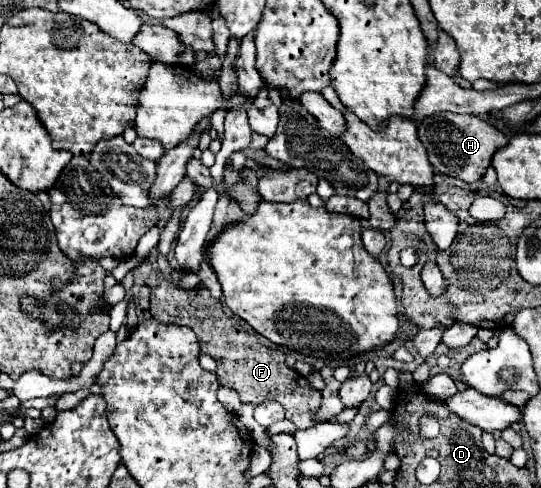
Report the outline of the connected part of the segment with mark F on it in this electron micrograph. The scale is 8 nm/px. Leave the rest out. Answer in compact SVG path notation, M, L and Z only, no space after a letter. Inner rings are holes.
M174 269L170 279L164 279L158 273L158 285L150 289L152 317L166 325L174 323L192 327L198 337L200 349L216 361L218 383L234 389L240 395L242 403L260 405L266 399L276 399L284 405L286 419L290 419L298 429L308 429L316 425L318 421L314 419L314 415L320 409L322 393L316 391L306 377L284 363L286 353L278 345L256 333L252 327L248 327L248 323L244 323L240 317L228 313L224 303L220 299L214 299L204 283L198 283L196 289L184 289L180 285L182 277L184 271L180 269Z

